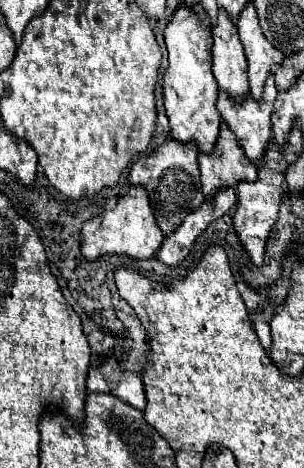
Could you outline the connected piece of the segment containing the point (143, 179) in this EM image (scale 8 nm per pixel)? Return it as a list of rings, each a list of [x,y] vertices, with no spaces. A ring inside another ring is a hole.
[[[167,136],[165,142],[153,154],[141,156],[129,172],[131,186],[141,184],[149,192],[149,200],[155,210],[157,224],[161,226],[161,230],[165,234],[171,234],[171,230],[175,230],[179,226],[179,222],[185,218],[185,214],[189,214],[191,208],[195,210],[197,206],[201,206],[201,202],[205,200],[205,196],[201,192],[201,182],[199,182],[197,156],[199,156],[197,146],[193,146],[191,142],[183,144],[183,142],[177,142],[171,136]]]

